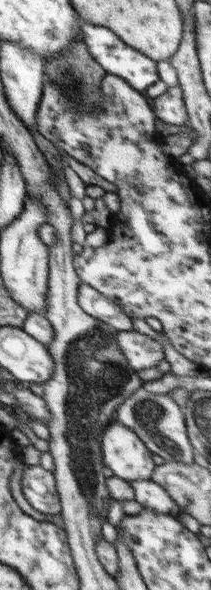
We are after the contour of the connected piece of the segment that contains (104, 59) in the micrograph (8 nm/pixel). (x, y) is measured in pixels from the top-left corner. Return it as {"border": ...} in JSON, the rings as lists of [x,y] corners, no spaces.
{"border":[[[82,24],[82,32],[92,58],[100,67],[108,74],[124,78],[134,90],[146,90],[159,79],[157,63],[124,44],[108,28]]]}

